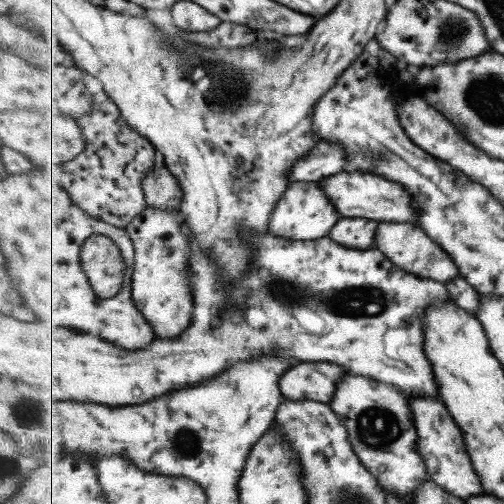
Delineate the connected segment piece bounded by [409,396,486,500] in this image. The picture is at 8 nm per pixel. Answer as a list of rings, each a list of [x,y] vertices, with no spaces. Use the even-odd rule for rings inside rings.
[[[409,396],[412,409],[416,416],[416,428],[420,438],[420,455],[428,465],[430,478],[433,479],[445,492],[459,496],[464,500],[486,494],[480,474],[472,464],[464,432],[458,426],[447,405],[439,399],[429,399],[425,396]]]

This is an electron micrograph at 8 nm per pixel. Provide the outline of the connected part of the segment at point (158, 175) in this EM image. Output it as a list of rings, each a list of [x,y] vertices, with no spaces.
[[[164,161],[160,167],[153,166],[153,170],[143,176],[141,183],[148,206],[157,209],[175,209],[178,212],[181,210],[181,201],[183,201],[181,184]]]

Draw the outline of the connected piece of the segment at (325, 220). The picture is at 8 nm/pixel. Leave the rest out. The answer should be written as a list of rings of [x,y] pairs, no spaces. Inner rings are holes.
[[[291,182],[286,194],[281,196],[270,225],[271,234],[287,237],[293,240],[315,240],[331,236],[332,228],[343,218],[337,208],[331,204],[332,200],[327,198],[327,193],[319,187],[319,183],[313,182]]]

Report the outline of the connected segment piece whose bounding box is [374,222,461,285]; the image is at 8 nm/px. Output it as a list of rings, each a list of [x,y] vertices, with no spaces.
[[[379,222],[374,246],[381,249],[401,269],[417,274],[417,276],[437,280],[437,282],[443,282],[446,285],[447,282],[461,277],[459,267],[453,261],[453,257],[436,240],[433,240],[433,237],[430,237],[419,224]]]

